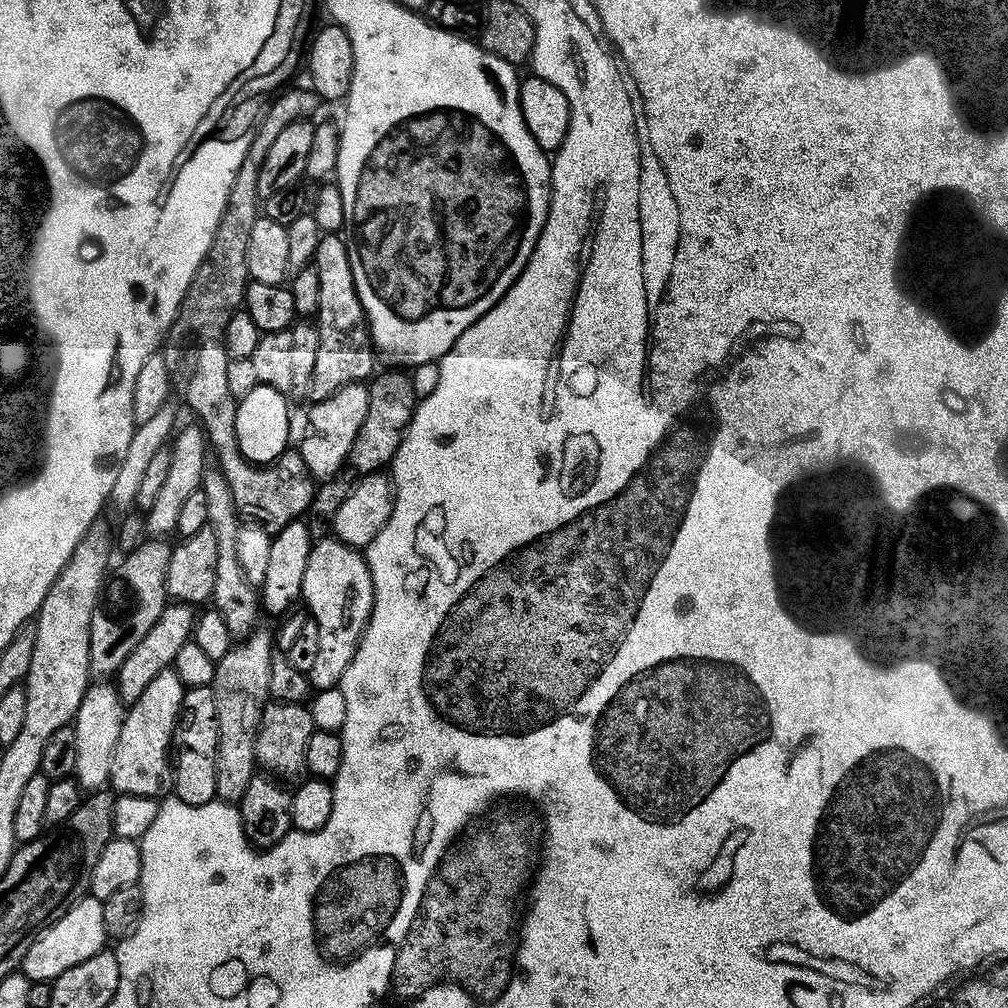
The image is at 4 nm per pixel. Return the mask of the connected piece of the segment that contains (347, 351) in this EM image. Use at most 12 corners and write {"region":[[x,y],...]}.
{"region":[[321,235],[318,358],[307,390],[329,400],[377,367],[348,250]]}

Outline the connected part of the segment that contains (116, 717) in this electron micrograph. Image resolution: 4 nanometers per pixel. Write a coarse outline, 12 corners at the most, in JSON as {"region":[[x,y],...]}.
{"region":[[93,683],[76,711],[84,790],[108,784],[126,705]]}

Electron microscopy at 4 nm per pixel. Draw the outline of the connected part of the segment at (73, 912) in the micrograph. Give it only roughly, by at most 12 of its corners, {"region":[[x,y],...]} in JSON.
{"region":[[85,894],[24,955],[51,982],[105,951],[104,905]]}

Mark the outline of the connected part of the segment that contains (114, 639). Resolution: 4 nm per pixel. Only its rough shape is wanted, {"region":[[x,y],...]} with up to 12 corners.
{"region":[[145,539],[90,620],[93,677],[115,677],[169,603],[173,545]]}

